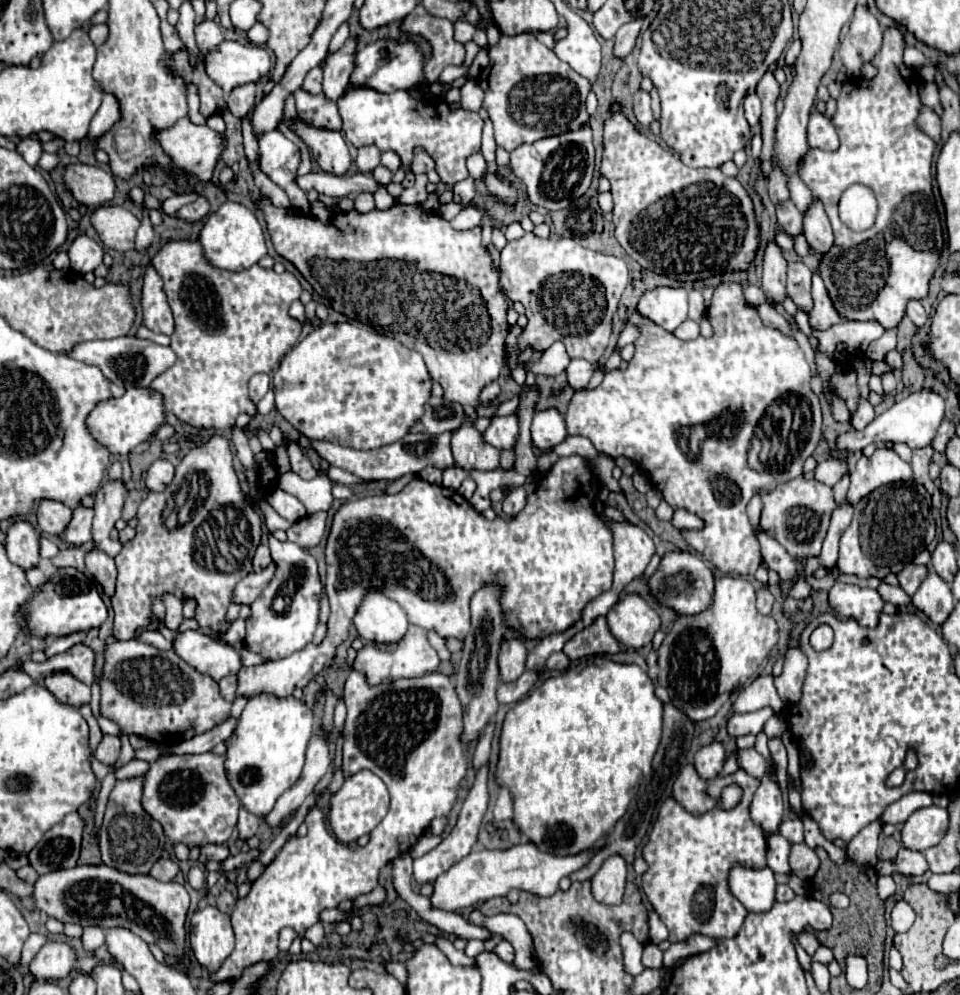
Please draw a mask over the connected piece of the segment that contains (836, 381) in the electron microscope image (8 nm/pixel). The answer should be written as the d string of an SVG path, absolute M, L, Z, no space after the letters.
M847 373L847 375L833 375L833 385L835 385L835 391L841 399L847 401L849 405L849 411L855 413L857 411L857 399L859 399L859 387L857 387L857 379L855 379L855 373Z

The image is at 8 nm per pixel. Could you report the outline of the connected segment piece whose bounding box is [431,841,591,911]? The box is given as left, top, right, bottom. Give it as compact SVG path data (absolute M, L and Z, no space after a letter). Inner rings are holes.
M529 841L519 843L507 851L475 849L435 881L435 891L431 895L431 901L435 907L443 911L459 911L465 907L479 905L493 897L505 897L511 889L523 889L537 893L539 897L549 897L559 889L561 877L581 869L583 865L589 863L589 859L591 859L589 851L579 855L567 855L567 857L541 853Z

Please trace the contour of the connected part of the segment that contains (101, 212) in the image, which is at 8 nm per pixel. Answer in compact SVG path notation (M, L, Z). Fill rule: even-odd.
M101 205L91 213L91 225L107 249L133 249L139 219L131 211L119 205Z

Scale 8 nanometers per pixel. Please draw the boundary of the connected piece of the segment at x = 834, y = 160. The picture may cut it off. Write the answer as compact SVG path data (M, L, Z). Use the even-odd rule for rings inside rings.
M897 27L885 29L883 47L871 59L871 65L877 69L877 75L869 81L861 77L847 79L837 99L837 113L833 117L833 125L839 133L841 147L833 153L809 149L809 153L805 155L805 163L799 167L799 175L805 181L805 185L813 191L813 197L827 205L827 217L833 217L835 245L821 259L819 271L837 311L853 321L875 319L885 329L893 329L901 323L909 299L927 297L929 279L937 269L937 259L943 247L941 221L933 205L935 197L931 191L931 161L935 153L935 143L915 123L923 107L919 99L921 77L903 63L903 49L903 33ZM853 183L867 185L871 191L875 191L877 197L877 219L875 225L867 231L847 229L837 215L837 203L841 199L841 193Z

